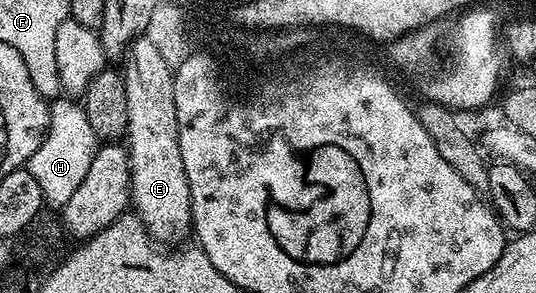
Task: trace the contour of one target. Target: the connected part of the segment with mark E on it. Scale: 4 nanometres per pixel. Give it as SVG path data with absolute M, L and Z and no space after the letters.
M144 35L131 42L125 54L125 66L122 70L123 82L127 88L129 103L129 123L125 134L125 148L131 155L131 205L139 222L145 226L152 241L163 247L175 247L183 236L192 232L191 192L185 175L185 163L181 163L179 146L179 128L177 127L177 103L173 99L175 74L173 66L165 62L164 56L153 47L153 43Z

